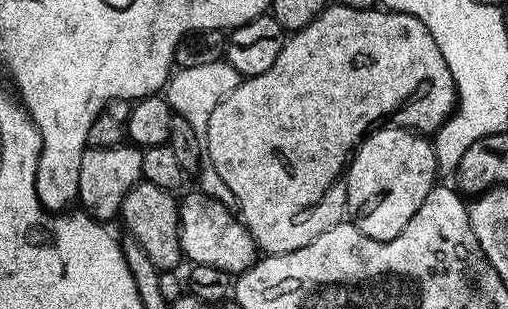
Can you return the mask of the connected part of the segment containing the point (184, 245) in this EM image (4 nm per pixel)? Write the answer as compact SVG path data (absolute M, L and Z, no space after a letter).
M197 189L194 195L189 195L179 203L177 212L179 217L179 241L181 242L181 254L190 264L215 265L215 269L223 269L230 273L240 273L253 266L259 258L259 248L253 239L253 234L248 227L230 208L215 201L211 196L206 195L204 190Z

